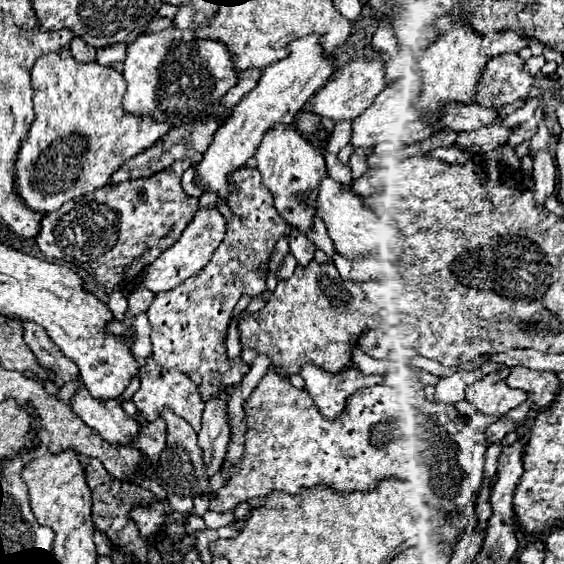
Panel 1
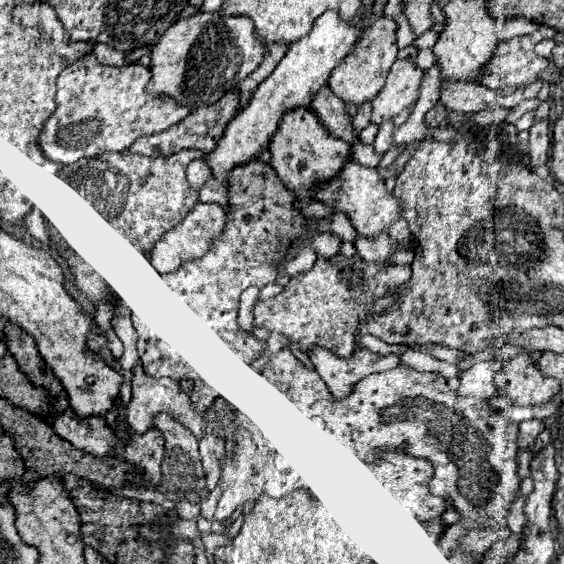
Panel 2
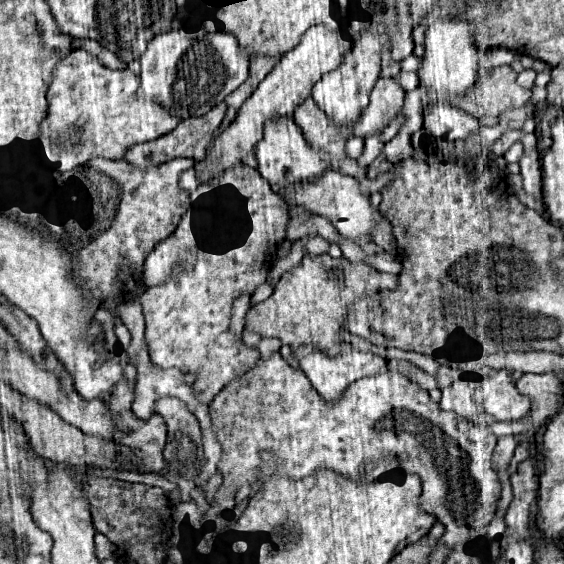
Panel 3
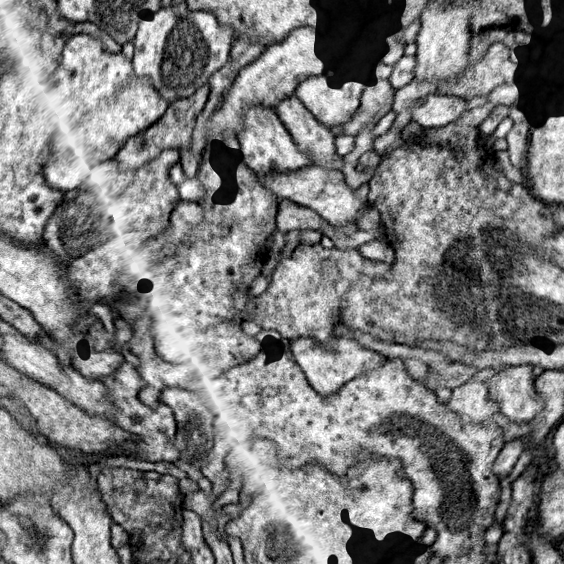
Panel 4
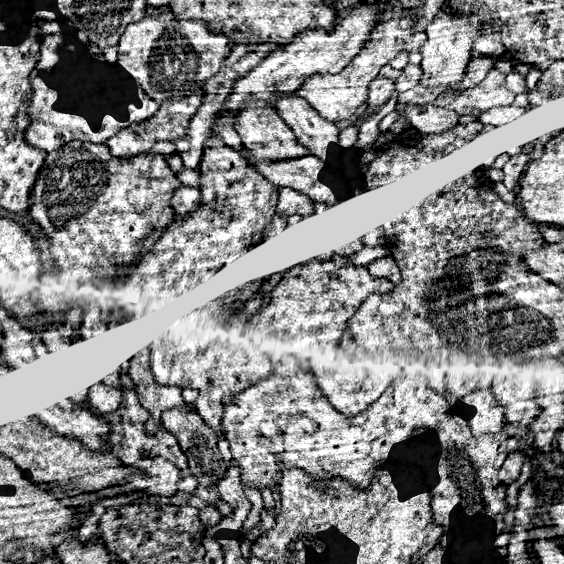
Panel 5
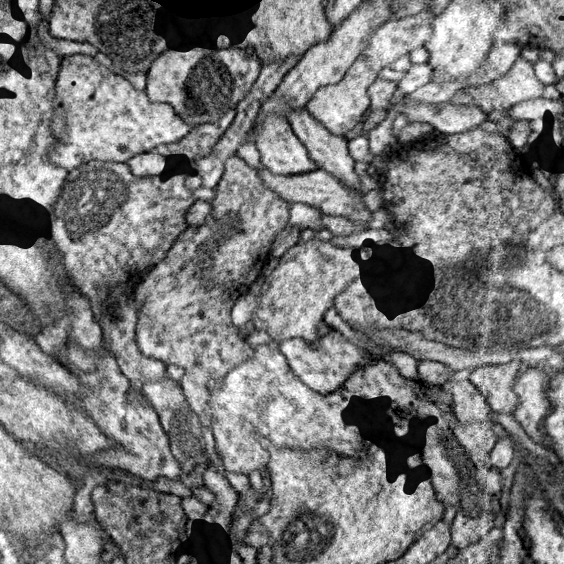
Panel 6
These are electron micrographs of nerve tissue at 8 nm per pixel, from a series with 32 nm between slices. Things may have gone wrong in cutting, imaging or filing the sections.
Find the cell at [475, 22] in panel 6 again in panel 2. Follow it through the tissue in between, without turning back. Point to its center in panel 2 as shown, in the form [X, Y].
[467, 44]

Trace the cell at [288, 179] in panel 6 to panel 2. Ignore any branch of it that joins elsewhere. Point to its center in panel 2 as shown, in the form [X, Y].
[373, 210]

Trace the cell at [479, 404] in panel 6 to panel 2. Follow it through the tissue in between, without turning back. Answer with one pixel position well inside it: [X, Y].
[478, 381]

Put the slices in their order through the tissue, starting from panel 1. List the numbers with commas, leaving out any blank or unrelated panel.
1, 2, 3, 4, 5, 6

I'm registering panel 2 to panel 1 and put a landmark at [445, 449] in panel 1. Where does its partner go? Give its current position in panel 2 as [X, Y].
[472, 447]

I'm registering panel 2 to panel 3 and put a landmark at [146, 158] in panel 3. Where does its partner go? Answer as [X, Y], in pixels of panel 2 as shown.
[154, 150]

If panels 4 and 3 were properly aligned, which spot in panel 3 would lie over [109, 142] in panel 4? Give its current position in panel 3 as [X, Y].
[116, 146]

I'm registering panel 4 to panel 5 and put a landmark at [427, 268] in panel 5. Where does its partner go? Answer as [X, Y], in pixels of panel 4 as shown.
[426, 252]

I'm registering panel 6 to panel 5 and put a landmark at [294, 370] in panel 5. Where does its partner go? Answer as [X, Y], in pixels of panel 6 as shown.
[268, 354]

